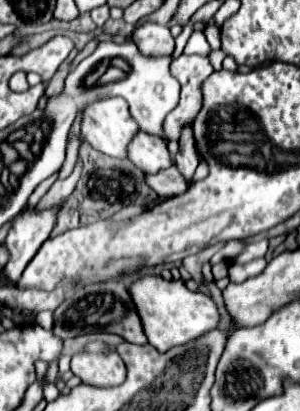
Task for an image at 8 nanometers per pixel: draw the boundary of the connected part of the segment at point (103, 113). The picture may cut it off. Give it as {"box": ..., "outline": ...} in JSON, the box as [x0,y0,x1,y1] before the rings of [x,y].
{"box":[81,97,137,159],"outline":[[[119,97],[101,99],[85,107],[81,137],[109,157],[127,159],[127,147],[137,131],[137,121],[133,121],[125,101]]]}

